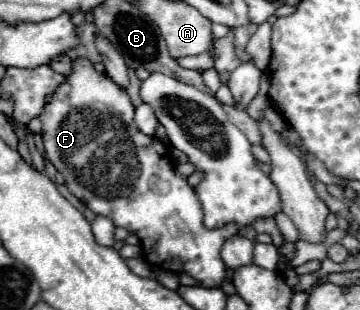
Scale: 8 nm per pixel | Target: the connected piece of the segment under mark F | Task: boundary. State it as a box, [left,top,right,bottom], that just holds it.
[40,58,240,288]

